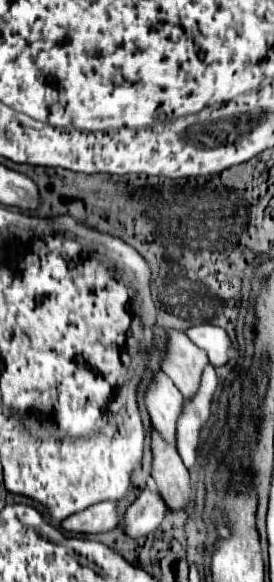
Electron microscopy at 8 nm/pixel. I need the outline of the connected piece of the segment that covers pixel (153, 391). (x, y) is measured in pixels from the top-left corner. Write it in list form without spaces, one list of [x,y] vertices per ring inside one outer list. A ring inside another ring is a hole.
[[[157,370],[153,372],[143,396],[153,426],[165,440],[169,440],[169,444],[175,444],[175,424],[185,404],[183,394],[161,370]]]

